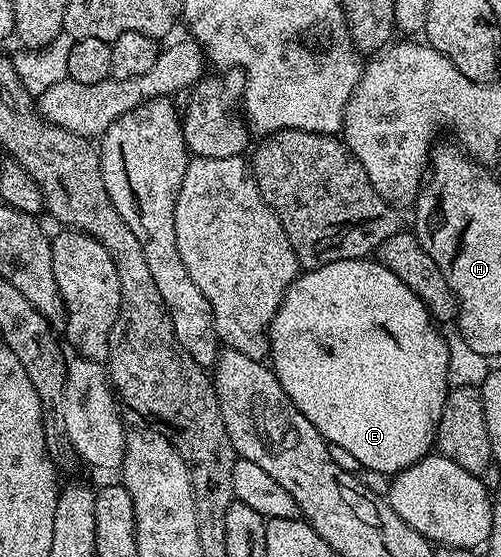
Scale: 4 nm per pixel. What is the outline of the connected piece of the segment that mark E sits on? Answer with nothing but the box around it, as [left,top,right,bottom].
[268,260,450,476]

